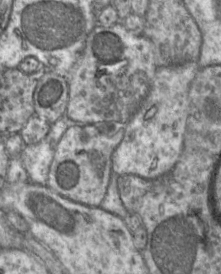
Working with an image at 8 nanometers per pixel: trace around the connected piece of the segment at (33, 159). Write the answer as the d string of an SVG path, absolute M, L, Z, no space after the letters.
M63 116L59 120L57 120L55 123L51 124L48 134L39 143L34 145L25 145L23 147L21 153L19 154L19 157L28 174L29 181L40 185L47 185L49 169L50 169L50 165L52 163L57 145L71 124L82 124L82 123L72 122L69 118L67 118L66 116Z

